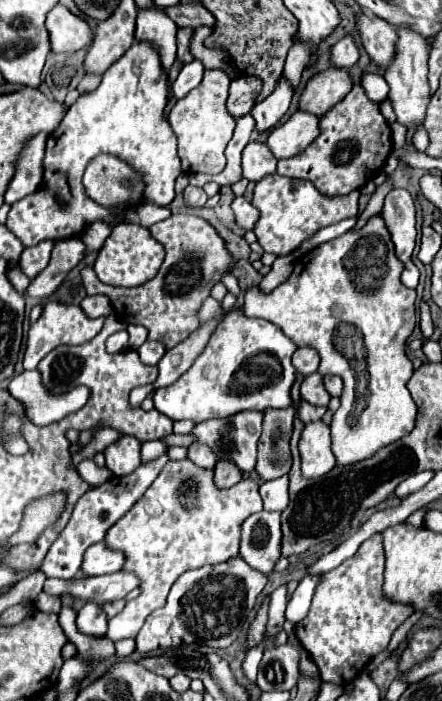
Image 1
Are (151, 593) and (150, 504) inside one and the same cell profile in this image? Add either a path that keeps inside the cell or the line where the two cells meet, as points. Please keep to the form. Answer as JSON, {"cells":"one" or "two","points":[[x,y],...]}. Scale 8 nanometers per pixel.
{"cells":"one","points":[[144,568],[140,507]]}

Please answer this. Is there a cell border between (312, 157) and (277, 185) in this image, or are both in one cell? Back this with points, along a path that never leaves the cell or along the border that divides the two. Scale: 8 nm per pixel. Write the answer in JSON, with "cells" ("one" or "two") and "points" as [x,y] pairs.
{"cells":"two","points":[[277,173],[288,178],[309,180],[314,184],[318,192],[321,192],[324,196],[329,196],[331,199],[350,195],[350,192],[356,190]]}

